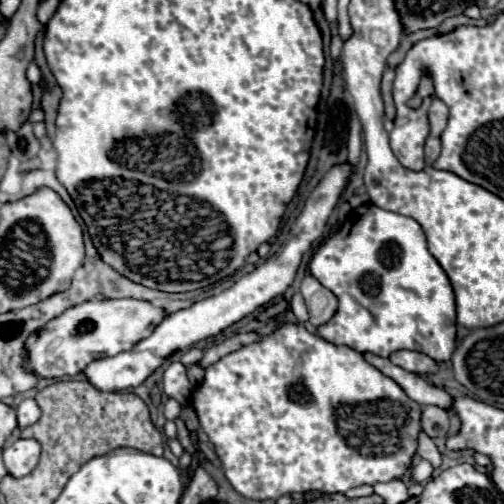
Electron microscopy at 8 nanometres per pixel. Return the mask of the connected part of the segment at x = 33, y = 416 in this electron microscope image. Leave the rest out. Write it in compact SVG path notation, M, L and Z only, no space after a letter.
M23 399L21 405L17 407L19 429L25 429L25 427L33 425L39 417L41 417L41 411L39 411L39 405L35 403L35 399Z

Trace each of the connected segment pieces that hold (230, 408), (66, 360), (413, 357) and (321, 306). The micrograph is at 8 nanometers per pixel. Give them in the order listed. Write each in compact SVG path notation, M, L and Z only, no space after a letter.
M283 323L273 333L261 337L255 343L241 347L239 351L225 355L215 365L207 367L203 383L191 395L191 403L197 411L201 429L207 433L209 441L213 443L215 453L221 459L225 477L229 479L233 489L241 493L243 497L257 499L257 501L263 501L263 499L277 501L281 495L309 493L309 491L321 491L325 495L333 495L333 493L345 493L347 489L353 489L359 485L375 485L375 483L387 483L387 481L399 479L413 465L413 457L417 453L417 437L421 433L421 405L409 399L407 393L391 377L383 375L377 367L367 363L359 351L351 347L327 343L319 335L309 333L299 323Z
M139 299L85 301L51 319L51 323L43 327L43 331L35 331L35 335L27 339L27 359L23 367L27 367L27 371L35 371L35 375L39 375L41 379L75 377L77 373L83 373L83 369L91 361L131 349L135 343L151 335L151 331L163 321L163 317L163 309Z
M395 351L389 357L389 361L403 367L405 371L411 371L411 373L417 373L417 375L429 375L429 373L439 371L437 361L433 361L431 357L417 353L417 351Z
M307 275L303 279L303 283L301 283L301 295L303 295L307 311L309 311L309 323L313 323L315 327L327 323L333 317L333 313L337 311L337 299L335 299L335 295L329 289L325 289L311 275Z

